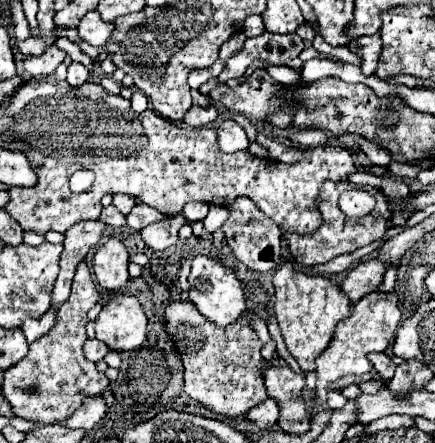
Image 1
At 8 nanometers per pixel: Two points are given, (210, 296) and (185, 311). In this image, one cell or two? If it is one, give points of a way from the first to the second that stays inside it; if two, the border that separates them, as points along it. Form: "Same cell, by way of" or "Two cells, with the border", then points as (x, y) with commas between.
Two cells, with the border (185, 298), (191, 300), (196, 305), (200, 314), (203, 314), (208, 320), (221, 327), (235, 324), (237, 319), (240, 319), (248, 310)

